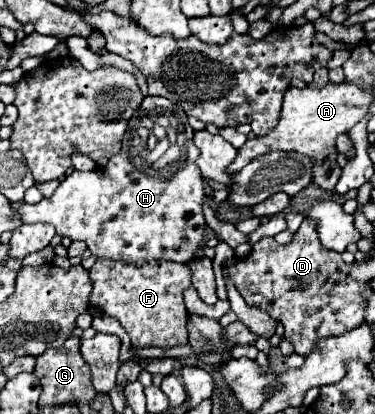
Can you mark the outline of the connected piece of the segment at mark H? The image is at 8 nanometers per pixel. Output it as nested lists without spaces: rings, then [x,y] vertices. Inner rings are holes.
[[[146,96],[128,122],[122,150],[108,160],[106,168],[94,168],[90,172],[74,170],[60,182],[50,198],[42,198],[34,206],[24,204],[18,214],[26,224],[52,224],[56,234],[68,236],[72,240],[84,240],[88,250],[98,258],[122,260],[130,264],[140,260],[190,262],[196,258],[206,232],[202,214],[204,180],[196,166],[198,154],[200,152],[194,146],[194,130],[190,128],[184,110],[174,106],[168,98]]]

